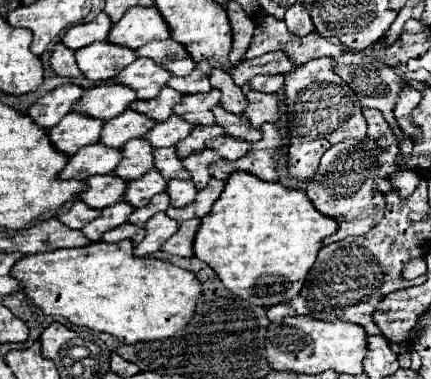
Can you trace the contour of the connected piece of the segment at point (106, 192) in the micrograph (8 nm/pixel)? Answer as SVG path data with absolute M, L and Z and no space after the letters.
M106 174L106 176L90 176L88 180L88 190L80 194L80 198L90 206L90 208L106 208L110 204L116 204L124 198L128 180L116 176L116 174Z

